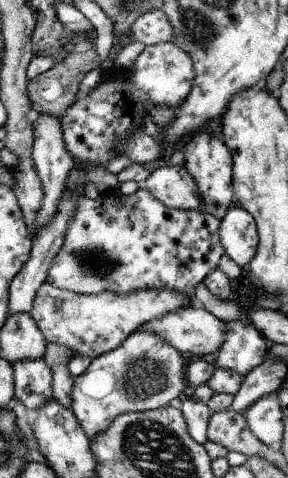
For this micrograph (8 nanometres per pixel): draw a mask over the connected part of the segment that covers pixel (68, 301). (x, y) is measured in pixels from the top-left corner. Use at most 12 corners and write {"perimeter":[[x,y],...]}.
{"perimeter":[[46,281],[29,313],[47,343],[93,359],[197,303],[171,288],[85,295]]}

